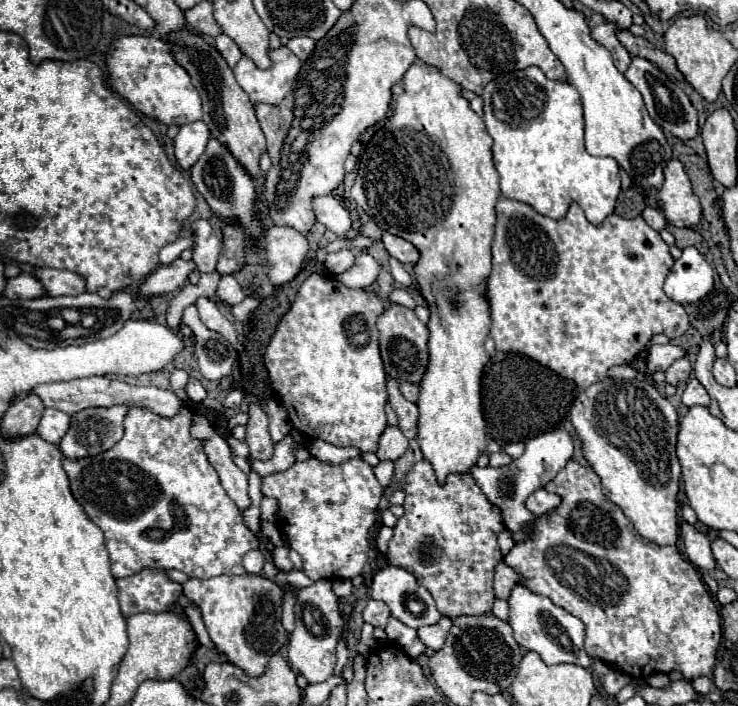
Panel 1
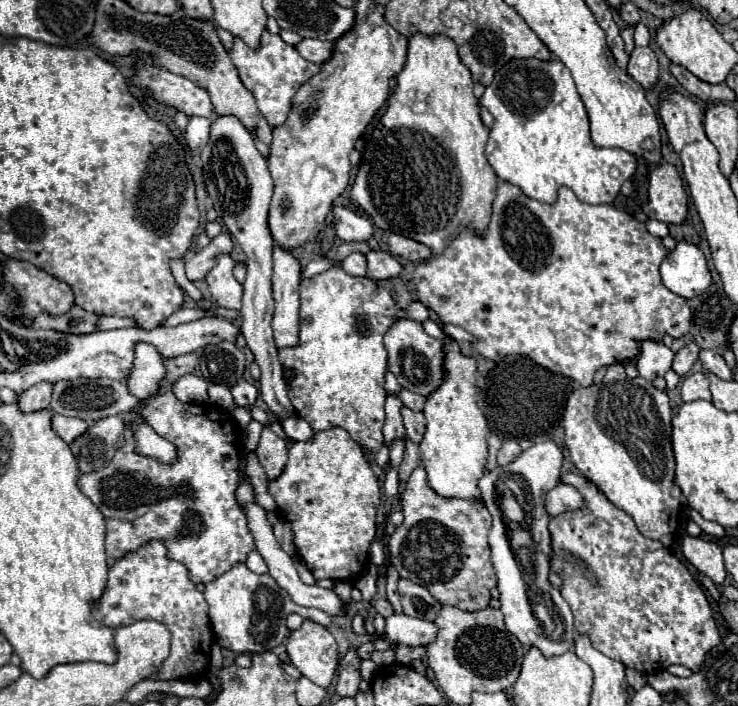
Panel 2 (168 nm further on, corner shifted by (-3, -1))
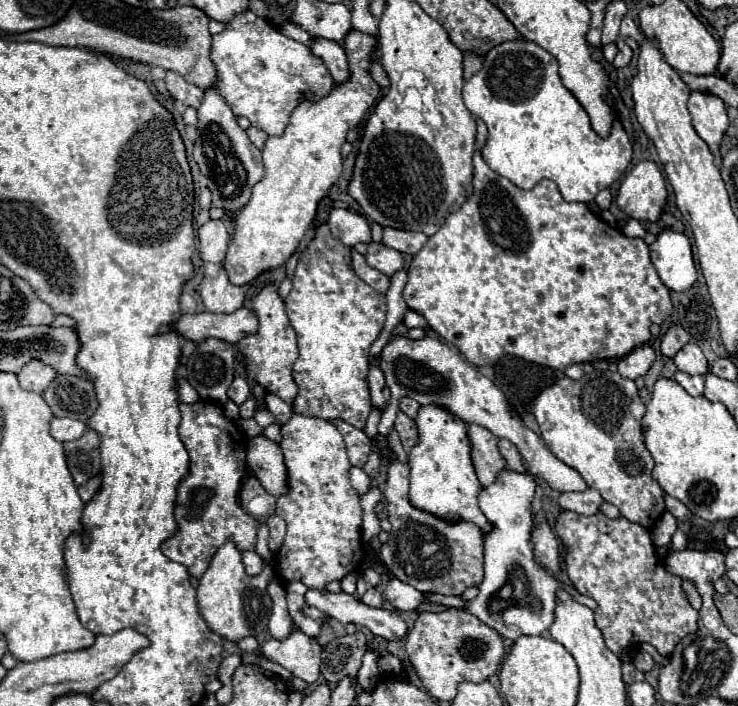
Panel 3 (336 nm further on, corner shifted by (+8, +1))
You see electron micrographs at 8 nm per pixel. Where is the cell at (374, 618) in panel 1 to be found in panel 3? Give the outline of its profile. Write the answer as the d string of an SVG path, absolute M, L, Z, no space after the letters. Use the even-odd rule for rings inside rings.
M370 588L370 590L362 596L362 602L364 602L366 606L380 608L380 606L382 606L382 602L384 602L384 598L382 598L382 594L380 594L376 588Z

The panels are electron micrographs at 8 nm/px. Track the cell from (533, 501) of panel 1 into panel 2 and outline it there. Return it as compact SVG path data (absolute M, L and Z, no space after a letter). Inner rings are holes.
M557 484L549 494L547 494L547 512L551 516L563 514L567 510L577 510L585 506L585 498L579 494L577 488L569 484Z

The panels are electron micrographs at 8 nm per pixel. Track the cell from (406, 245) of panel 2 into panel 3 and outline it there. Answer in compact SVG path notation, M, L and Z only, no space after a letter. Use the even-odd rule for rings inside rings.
M384 228L384 238L382 244L398 250L402 254L416 254L428 238L422 232L406 232L406 230L394 230L394 228Z

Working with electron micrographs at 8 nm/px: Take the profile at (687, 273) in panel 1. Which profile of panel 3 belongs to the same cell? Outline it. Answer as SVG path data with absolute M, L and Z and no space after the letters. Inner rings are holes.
M664 230L650 246L650 260L660 280L674 292L684 292L696 282L690 240L674 230Z

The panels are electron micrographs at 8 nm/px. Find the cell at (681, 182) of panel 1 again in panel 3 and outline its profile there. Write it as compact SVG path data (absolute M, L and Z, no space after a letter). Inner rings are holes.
M640 162L624 178L618 190L618 206L628 218L656 222L668 200L666 180L654 162Z

